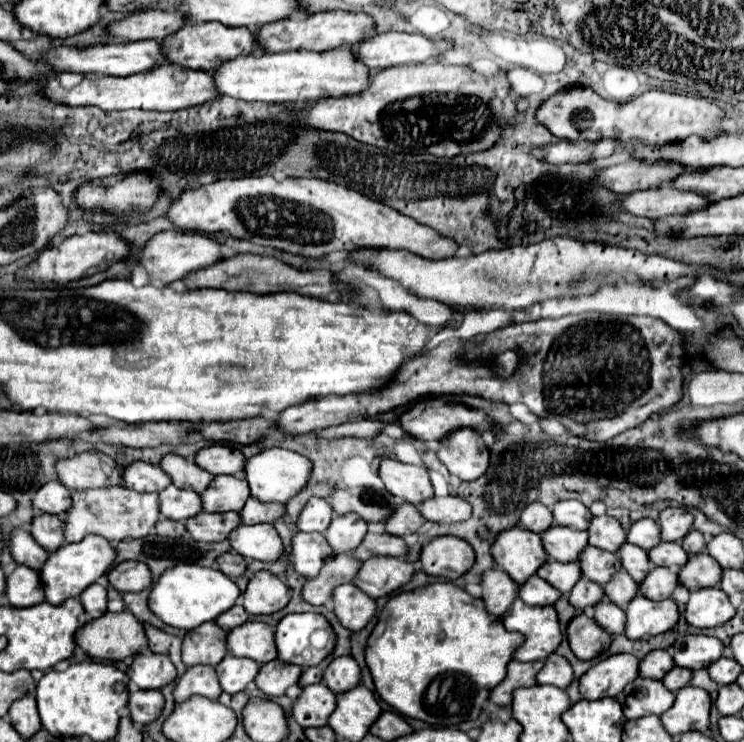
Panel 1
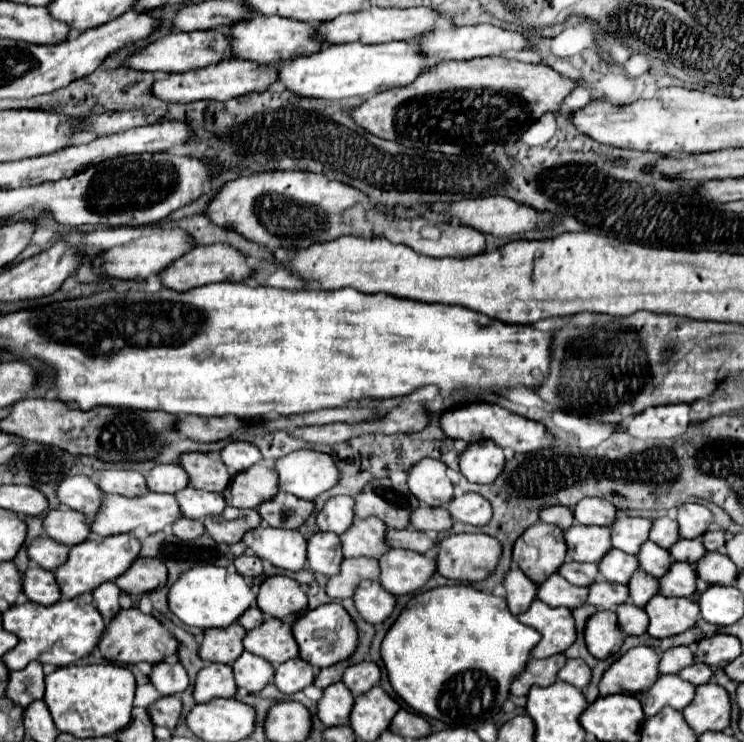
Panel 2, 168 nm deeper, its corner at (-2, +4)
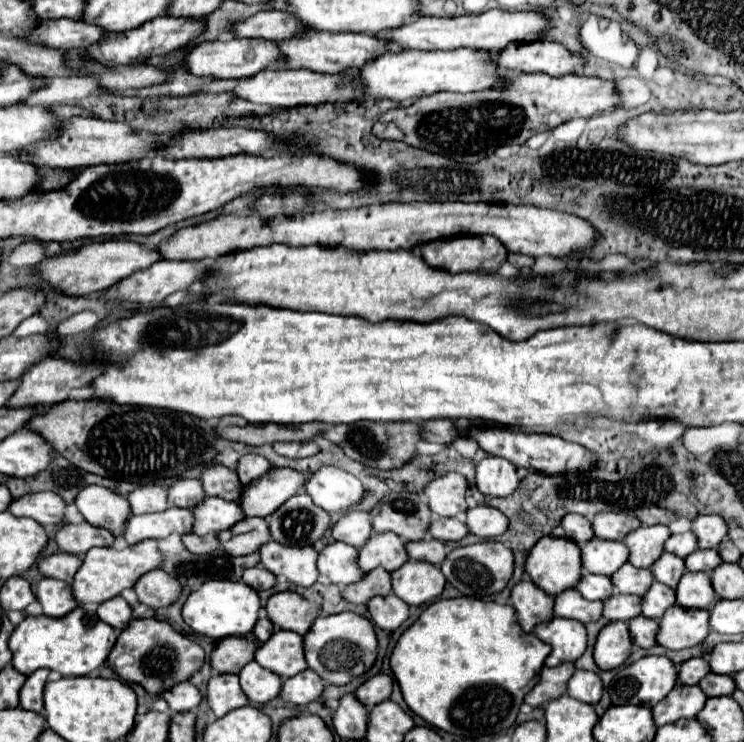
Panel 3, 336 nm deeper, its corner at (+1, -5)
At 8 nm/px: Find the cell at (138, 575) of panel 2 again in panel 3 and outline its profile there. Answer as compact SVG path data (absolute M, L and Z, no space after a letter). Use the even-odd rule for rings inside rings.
M153 570L139 578L135 592L141 604L157 610L177 602L177 598L181 596L181 584L177 582L177 578L165 574L163 570Z

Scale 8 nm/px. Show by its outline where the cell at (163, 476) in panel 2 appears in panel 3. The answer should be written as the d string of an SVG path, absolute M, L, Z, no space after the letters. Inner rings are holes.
M177 480L169 486L169 504L179 508L195 508L205 500L205 490L199 480Z

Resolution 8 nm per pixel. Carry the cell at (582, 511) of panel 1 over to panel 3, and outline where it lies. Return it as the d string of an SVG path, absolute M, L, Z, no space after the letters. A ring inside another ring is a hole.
M601 512L593 520L593 530L597 538L603 540L623 540L631 530L639 528L639 518L633 518L625 512Z

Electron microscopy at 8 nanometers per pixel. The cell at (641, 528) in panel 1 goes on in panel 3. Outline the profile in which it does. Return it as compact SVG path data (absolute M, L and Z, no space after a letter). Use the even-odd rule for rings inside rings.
M685 532L685 534L673 534L669 538L669 542L665 542L665 552L677 554L679 558L687 558L693 550L697 550L697 536L693 532Z

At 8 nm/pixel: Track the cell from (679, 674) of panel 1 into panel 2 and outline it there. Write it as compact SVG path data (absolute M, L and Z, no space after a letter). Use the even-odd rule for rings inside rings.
M692 663L680 671L680 677L684 677L684 681L688 679L688 683L692 683L692 685L700 685L700 683L710 681L712 669L708 669L708 665L704 665L704 663Z

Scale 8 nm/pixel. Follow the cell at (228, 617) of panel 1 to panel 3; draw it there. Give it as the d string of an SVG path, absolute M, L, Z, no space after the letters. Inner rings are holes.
M261 610L261 614L259 614L259 622L257 622L257 626L255 626L255 630L253 630L253 634L255 634L255 638L259 638L259 642L267 642L269 638L271 638L271 634L273 634L273 630L275 630L275 626L273 626L273 622L267 618L267 614L265 614L265 610Z

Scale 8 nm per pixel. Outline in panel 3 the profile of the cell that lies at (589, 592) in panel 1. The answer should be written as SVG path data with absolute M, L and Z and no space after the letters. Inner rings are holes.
M613 594L613 598L605 600L605 618L609 622L621 620L629 622L631 618L641 614L641 596L623 596L623 594Z

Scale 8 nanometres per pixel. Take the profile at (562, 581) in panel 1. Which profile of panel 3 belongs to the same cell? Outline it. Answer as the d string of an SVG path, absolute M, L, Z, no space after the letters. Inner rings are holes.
M589 572L583 574L581 582L577 584L577 590L587 600L605 600L605 598L613 596L613 592L615 592L609 576L599 576L599 574L589 574Z

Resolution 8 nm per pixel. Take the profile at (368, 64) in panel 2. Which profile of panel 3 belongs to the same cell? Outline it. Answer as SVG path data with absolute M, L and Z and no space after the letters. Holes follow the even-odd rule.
M457 48L447 52L421 52L421 50L399 50L385 54L385 58L377 58L377 62L369 62L359 70L361 78L369 82L369 96L389 98L403 102L407 98L431 96L435 92L451 90L451 92L473 92L473 90L503 90L505 72L493 64L491 54L487 50L473 48Z

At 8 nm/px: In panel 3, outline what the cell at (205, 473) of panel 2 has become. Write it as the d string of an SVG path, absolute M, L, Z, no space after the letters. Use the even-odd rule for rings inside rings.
M209 466L203 472L201 482L207 496L219 496L223 500L239 500L243 492L243 484L239 482L237 472L227 466Z

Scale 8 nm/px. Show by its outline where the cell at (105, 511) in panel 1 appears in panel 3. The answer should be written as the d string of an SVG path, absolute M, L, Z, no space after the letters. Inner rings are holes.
M167 508L163 512L155 514L141 514L141 516L129 516L129 522L125 524L125 538L129 544L137 544L143 540L159 540L168 538L169 534L189 534L193 532L195 516L189 508Z

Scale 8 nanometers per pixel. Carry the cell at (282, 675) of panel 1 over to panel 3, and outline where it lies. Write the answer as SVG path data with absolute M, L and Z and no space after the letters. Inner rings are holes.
M307 668L301 674L283 682L281 698L291 702L291 704L303 706L303 704L309 704L309 702L317 700L323 694L323 690L325 690L323 680L311 668Z

